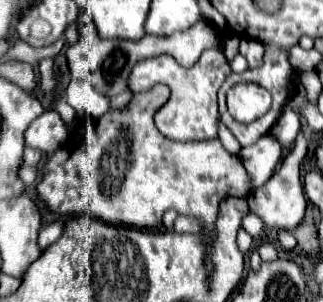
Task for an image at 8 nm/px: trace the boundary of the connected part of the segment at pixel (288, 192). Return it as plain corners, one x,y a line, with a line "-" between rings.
303,133
297,135
295,139
295,145
289,149
289,153
283,157
281,161
281,167
271,175
271,179
267,181
267,185
263,185
263,189
257,189
255,193
251,193
247,197
247,203
249,203
249,209
253,213
257,213
263,223
271,229
295,229
303,215
305,215
305,209
307,209
307,199
305,199
305,189
303,189
303,183
301,183
301,161
307,153
307,137

